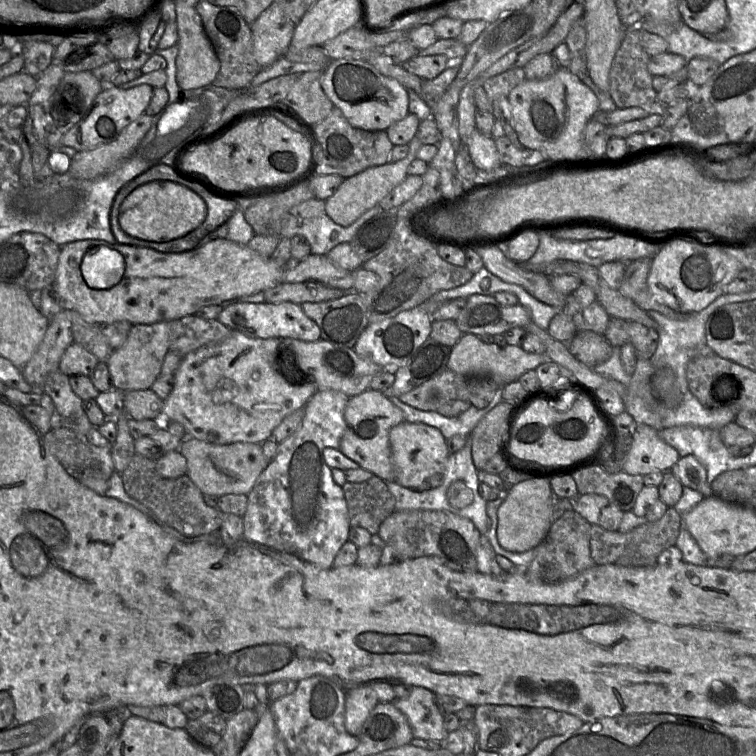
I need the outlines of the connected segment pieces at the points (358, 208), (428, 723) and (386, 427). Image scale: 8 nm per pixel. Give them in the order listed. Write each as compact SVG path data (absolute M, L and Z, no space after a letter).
M406 157L397 162L369 167L356 175L345 178L337 191L325 200L326 214L341 226L351 225L366 211L377 206L387 194L406 178L408 175L407 167L411 161L412 157Z
M414 686L408 697L392 702L407 718L414 738L444 741L447 737L444 714L438 708L435 696L427 688Z
M367 389L349 398L345 409L346 430L338 448L360 467L372 472L384 481L395 480L390 430L405 421L404 414L381 390Z

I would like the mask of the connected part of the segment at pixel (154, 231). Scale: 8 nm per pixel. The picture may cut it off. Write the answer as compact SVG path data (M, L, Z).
M153 181L136 188L120 206L118 220L130 236L146 241L168 242L199 227L207 216L203 198L186 186L172 181Z

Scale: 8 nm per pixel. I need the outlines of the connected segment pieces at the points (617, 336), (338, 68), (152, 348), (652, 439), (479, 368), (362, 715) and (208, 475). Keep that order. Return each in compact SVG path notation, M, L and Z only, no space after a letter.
M610 318L603 336L612 347L622 347L626 343L631 343L639 359L651 359L659 343L659 334L656 330L619 318Z
M339 59L331 61L321 76L321 87L334 107L340 109L355 128L368 131L386 131L393 123L409 114L408 90L396 79L383 75L365 60Z
M170 321L133 325L125 343L107 359L114 389L122 392L151 388L160 375L166 353L170 348Z
M634 424L633 441L622 466L630 475L667 472L680 459L678 451L658 435L658 430L646 424Z
M464 333L452 347L448 369L466 377L489 377L502 388L506 384L518 380L525 372L536 370L539 365L549 361L551 360L545 353L529 353L521 346L485 343L475 334Z
M370 684L346 690L345 728L347 732L357 736L378 703L378 696Z
M185 436L178 451L187 460L187 474L204 495L220 497L226 494L249 494L255 486L268 461L262 444L236 442L231 444L213 444Z

